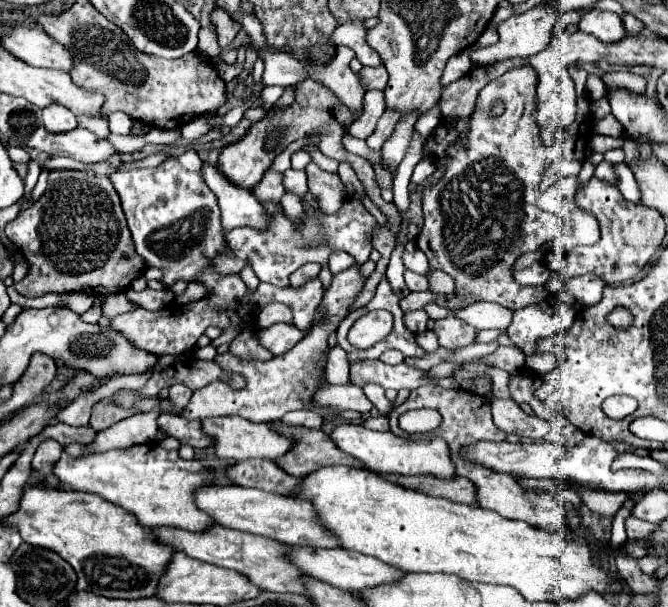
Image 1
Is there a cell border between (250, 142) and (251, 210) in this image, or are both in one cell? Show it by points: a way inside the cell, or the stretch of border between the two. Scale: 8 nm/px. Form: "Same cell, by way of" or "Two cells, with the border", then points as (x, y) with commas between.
Two cells, with the border (218, 163), (219, 169), (224, 174), (226, 174), (226, 176), (231, 181), (234, 181), (237, 185), (240, 185), (245, 189), (251, 190)

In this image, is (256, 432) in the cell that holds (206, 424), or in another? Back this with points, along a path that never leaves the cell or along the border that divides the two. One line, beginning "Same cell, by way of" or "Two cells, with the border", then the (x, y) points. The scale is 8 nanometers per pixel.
Same cell, by way of (229, 434), (250, 428)

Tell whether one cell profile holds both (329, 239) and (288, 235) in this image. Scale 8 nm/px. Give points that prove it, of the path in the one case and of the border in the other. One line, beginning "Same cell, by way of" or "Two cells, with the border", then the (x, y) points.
Same cell, by way of (308, 240)

